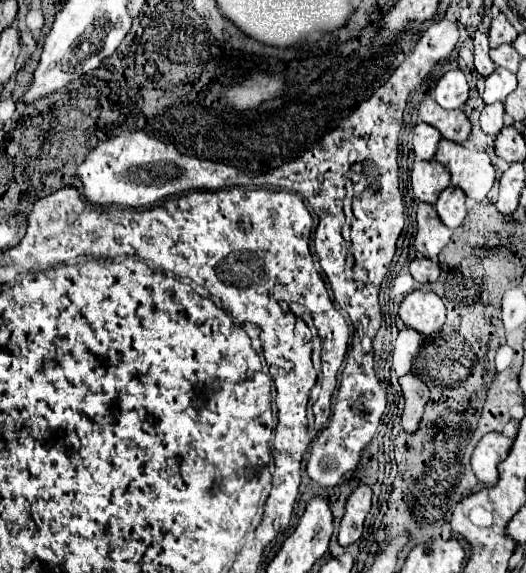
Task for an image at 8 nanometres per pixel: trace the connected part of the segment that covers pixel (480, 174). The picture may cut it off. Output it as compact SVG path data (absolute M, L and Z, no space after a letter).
M441 140L435 160L451 172L451 184L473 200L483 200L495 184L497 168L491 166L487 152L471 152L465 146Z

